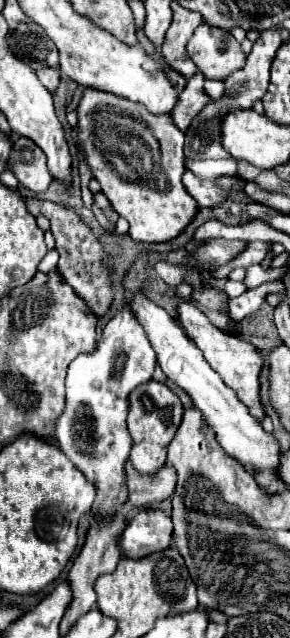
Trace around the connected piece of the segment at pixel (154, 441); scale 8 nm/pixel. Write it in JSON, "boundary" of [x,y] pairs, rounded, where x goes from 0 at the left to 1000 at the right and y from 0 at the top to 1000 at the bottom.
{"boundary":[[[545,597],[497,600],[448,616],[448,647],[441,647],[441,676],[462,688],[448,726],[490,745],[531,745],[572,726],[572,704],[600,688],[634,638],[614,619],[600,619],[572,603]]]}

